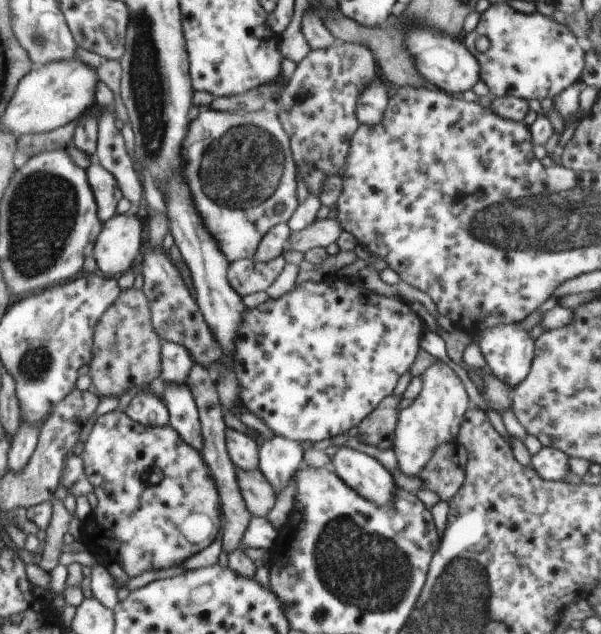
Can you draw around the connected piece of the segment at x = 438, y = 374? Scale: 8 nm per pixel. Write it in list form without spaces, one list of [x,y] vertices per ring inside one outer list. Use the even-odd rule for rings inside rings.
[[[434,364],[421,376],[422,391],[408,408],[401,410],[399,427],[396,428],[396,437],[393,439],[398,470],[412,477],[421,474],[437,447],[457,439],[465,413],[471,404],[464,384],[448,364]]]

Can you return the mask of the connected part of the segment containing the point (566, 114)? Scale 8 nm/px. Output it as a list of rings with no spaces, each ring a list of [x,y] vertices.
[[[576,82],[569,88],[566,88],[560,95],[557,95],[554,99],[554,109],[562,116],[565,121],[565,130],[561,135],[558,142],[559,150],[565,148],[569,144],[569,141],[574,135],[580,120],[577,119],[577,113],[581,108],[580,94],[582,92],[582,86],[580,82]]]

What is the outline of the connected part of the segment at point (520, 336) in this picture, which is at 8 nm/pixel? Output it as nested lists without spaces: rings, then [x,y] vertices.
[[[511,323],[484,329],[477,335],[477,346],[482,352],[488,371],[504,380],[514,391],[529,376],[535,358],[535,341],[530,337],[529,330],[522,323]]]

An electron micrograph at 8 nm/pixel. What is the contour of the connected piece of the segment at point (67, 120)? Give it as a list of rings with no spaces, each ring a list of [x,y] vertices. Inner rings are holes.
[[[80,58],[76,61],[51,63],[41,70],[34,70],[20,84],[15,99],[3,117],[3,126],[20,138],[59,132],[63,127],[80,120],[89,109],[97,105],[98,80],[97,70]]]

